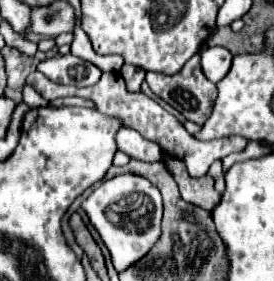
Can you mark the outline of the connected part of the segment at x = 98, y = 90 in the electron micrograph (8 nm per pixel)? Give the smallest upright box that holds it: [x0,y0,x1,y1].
[27,72,247,178]

